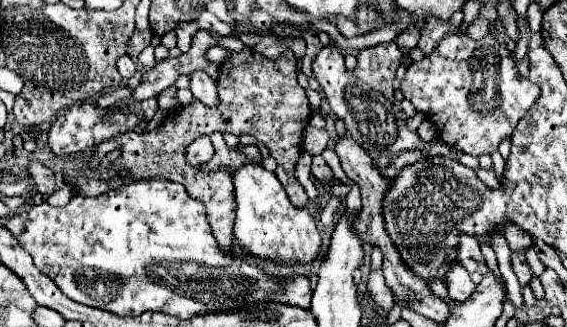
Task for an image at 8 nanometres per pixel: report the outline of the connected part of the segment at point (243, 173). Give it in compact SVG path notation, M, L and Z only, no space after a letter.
M236 146L240 154L246 156L246 162L232 172L234 188L236 188L236 222L234 236L240 246L252 256L260 258L278 258L282 262L312 262L320 248L320 232L310 216L308 208L292 206L284 186L276 178L274 172L268 172L262 166L262 154L258 146Z

